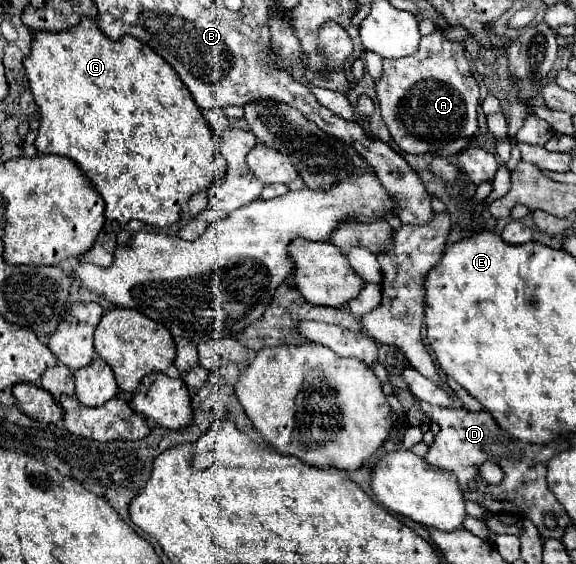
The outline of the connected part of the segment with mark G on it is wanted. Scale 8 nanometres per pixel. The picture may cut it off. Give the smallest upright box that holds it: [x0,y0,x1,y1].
[22,18,226,228]

